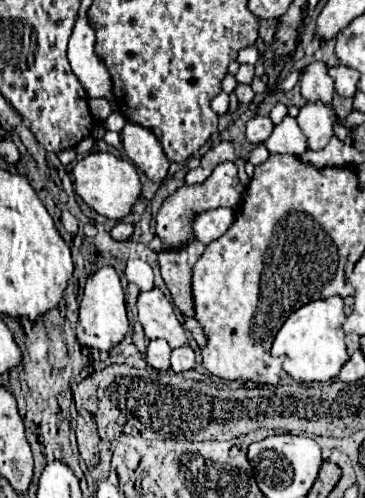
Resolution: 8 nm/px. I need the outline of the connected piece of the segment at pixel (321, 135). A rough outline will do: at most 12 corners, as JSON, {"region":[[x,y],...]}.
{"region":[[306,102],[298,126],[310,150],[322,150],[334,136],[336,110]]}

